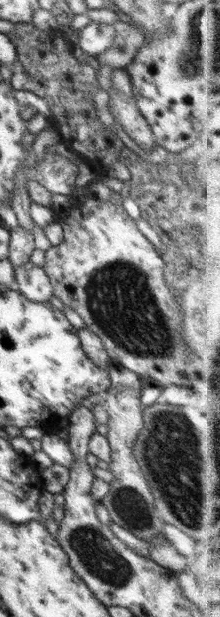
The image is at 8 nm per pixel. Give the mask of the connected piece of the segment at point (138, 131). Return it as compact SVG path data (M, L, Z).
M116 68L112 72L111 80L112 85L108 91L109 112L144 151L150 151L156 146L155 137L136 105L129 73L125 69Z

